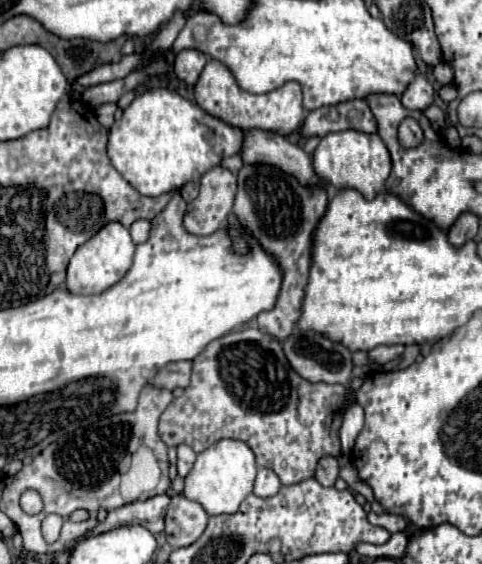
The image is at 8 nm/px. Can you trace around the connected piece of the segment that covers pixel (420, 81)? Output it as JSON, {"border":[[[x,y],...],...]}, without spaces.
{"border":[[[416,75],[414,81],[406,87],[406,91],[400,95],[402,105],[408,109],[426,109],[434,101],[434,87],[428,83],[424,75]]]}

